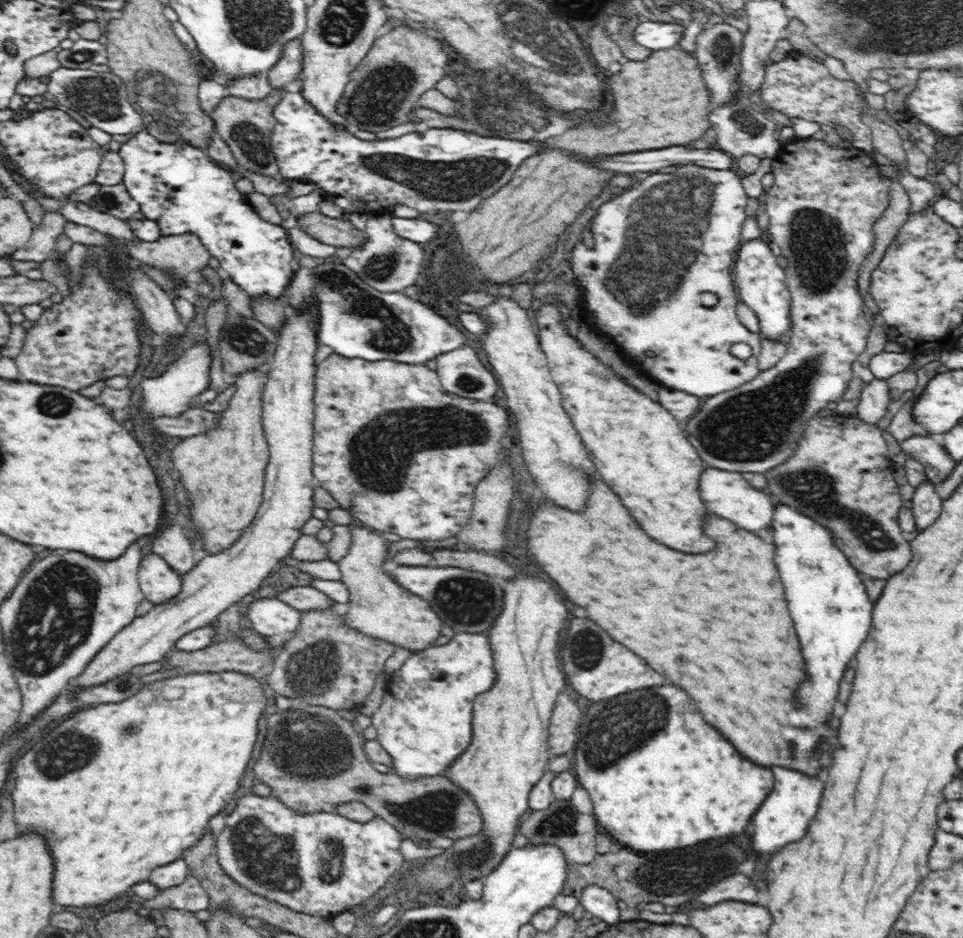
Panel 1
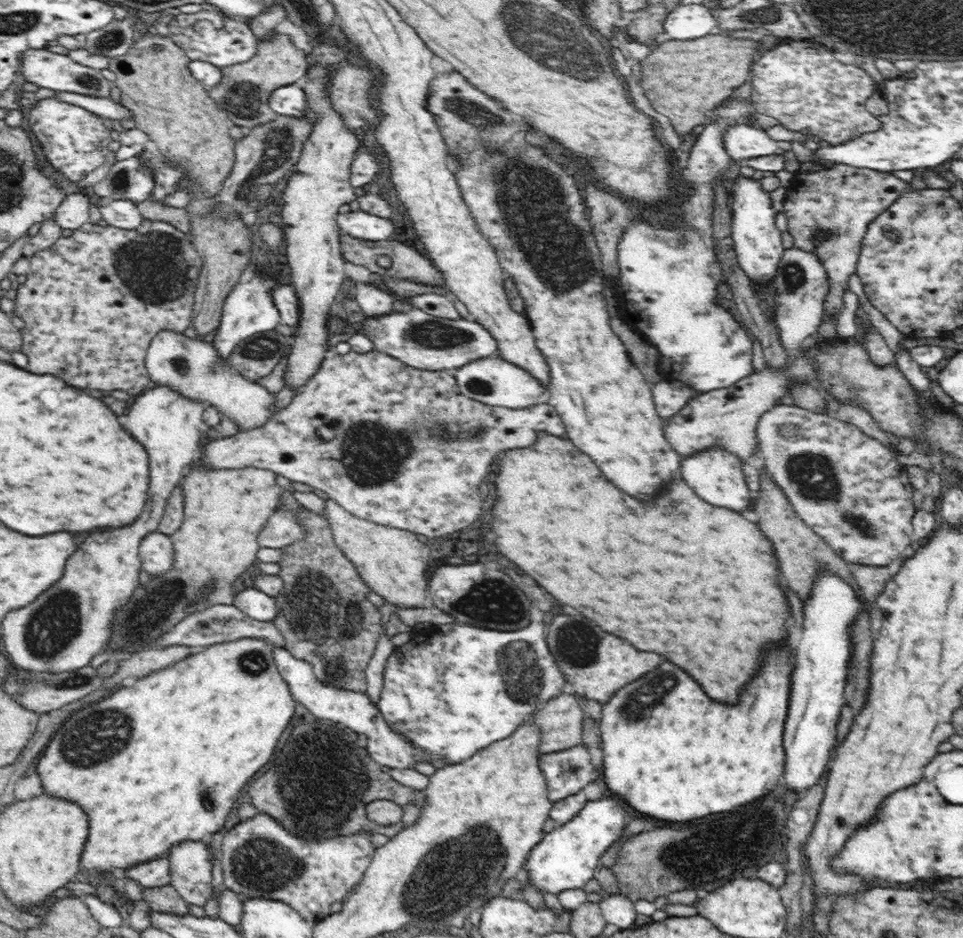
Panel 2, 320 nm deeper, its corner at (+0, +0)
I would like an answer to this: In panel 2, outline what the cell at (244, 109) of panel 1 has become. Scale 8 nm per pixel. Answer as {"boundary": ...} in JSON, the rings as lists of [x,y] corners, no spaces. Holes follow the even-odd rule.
{"boundary":[[[276,32],[266,37],[266,40],[264,37],[262,37],[262,40],[258,38],[258,52],[246,62],[222,67],[221,81],[216,86],[207,88],[208,94],[214,100],[222,100],[228,86],[234,86],[234,84],[240,84],[240,82],[250,82],[250,84],[254,84],[254,86],[260,88],[262,102],[266,102],[268,96],[270,96],[274,90],[294,84],[296,80],[306,74],[309,66],[308,63],[306,63],[306,57],[307,55],[300,50],[300,48],[296,48],[292,40],[290,40],[290,37],[286,34]]]}

